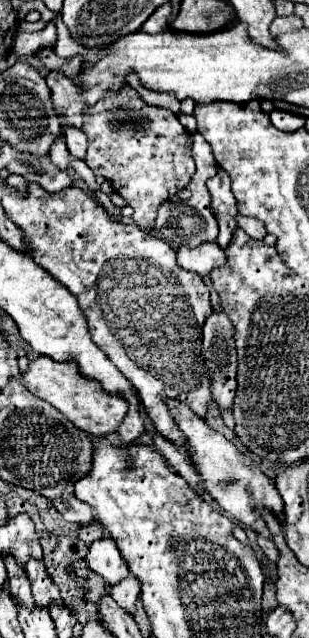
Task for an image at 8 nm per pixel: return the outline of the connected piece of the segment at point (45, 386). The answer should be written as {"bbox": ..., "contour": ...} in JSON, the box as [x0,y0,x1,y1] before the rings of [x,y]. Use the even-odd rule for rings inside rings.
{"bbox":[21,357,129,435],"contour":[[[37,357],[29,363],[29,369],[25,375],[21,375],[23,385],[33,391],[43,401],[51,403],[55,409],[59,409],[75,427],[91,433],[91,435],[109,435],[119,429],[123,423],[129,403],[127,399],[121,399],[119,393],[111,395],[107,393],[99,381],[93,381],[89,377],[83,377],[79,371],[79,365],[75,361],[53,361],[47,357]]]}

